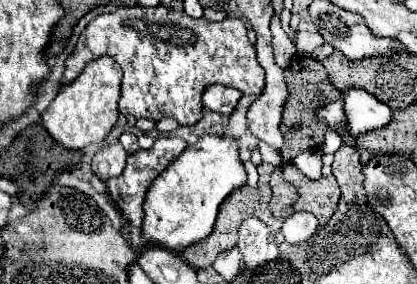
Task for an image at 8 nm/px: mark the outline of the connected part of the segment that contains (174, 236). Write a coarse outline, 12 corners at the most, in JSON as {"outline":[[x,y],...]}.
{"outline":[[203,135],[151,185],[143,237],[181,251],[247,181],[239,145]]}

